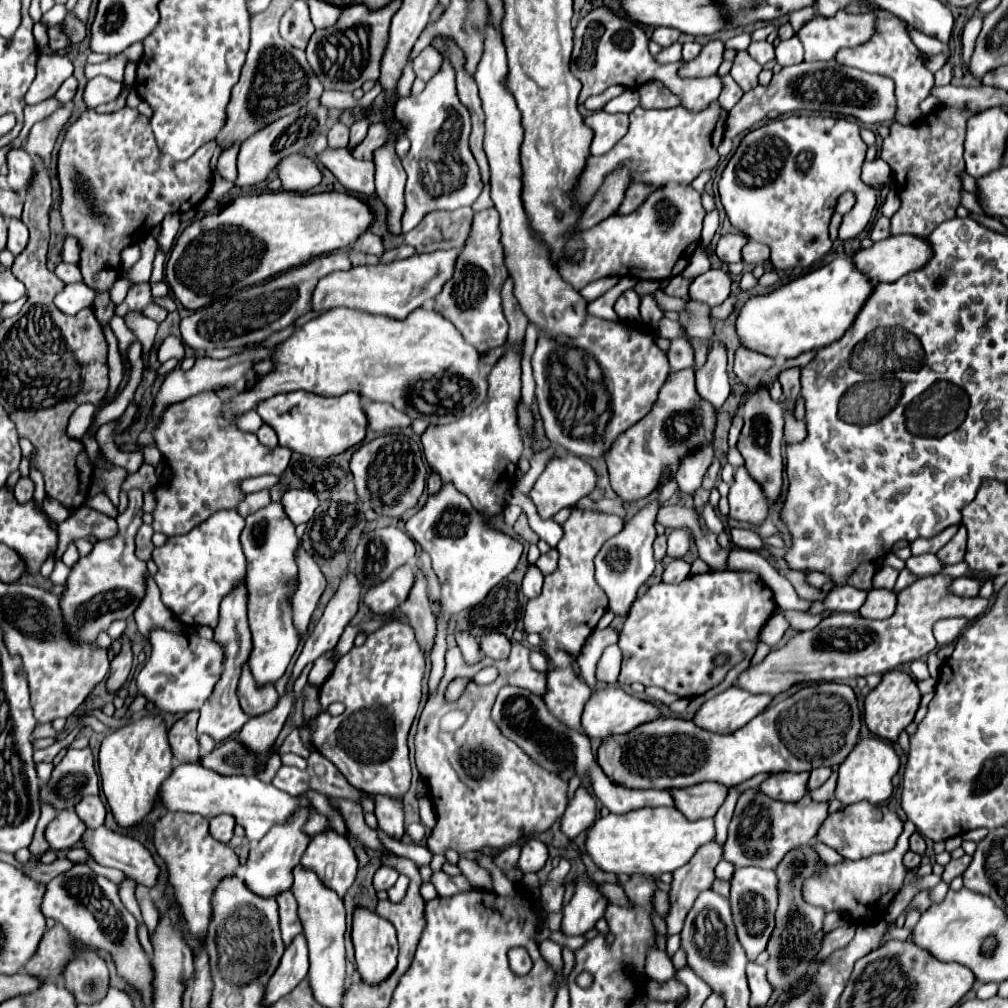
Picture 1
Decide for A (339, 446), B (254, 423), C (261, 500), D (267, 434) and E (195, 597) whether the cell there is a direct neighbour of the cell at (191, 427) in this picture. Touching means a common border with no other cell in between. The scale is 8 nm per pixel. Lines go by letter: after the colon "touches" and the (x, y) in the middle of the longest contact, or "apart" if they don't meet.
A: touches (286, 447)
B: touches (243, 430)
C: touches (241, 501)
D: touches (263, 444)
E: touches (201, 522)

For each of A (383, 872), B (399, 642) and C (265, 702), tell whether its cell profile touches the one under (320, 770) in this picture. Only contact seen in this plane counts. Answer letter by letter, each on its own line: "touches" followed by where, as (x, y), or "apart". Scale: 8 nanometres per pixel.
A: apart
B: touches (337, 769)
C: apart

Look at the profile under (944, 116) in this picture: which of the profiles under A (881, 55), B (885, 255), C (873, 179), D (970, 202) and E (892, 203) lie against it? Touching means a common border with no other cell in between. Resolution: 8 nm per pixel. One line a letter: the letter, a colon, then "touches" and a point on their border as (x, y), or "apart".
A: touches (908, 123)
B: touches (912, 234)
C: touches (890, 169)
D: touches (961, 197)
E: touches (899, 199)

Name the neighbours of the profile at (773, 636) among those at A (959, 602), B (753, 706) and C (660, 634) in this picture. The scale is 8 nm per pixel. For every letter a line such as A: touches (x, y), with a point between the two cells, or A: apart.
A: touches (779, 644)
B: apart
C: touches (763, 628)

